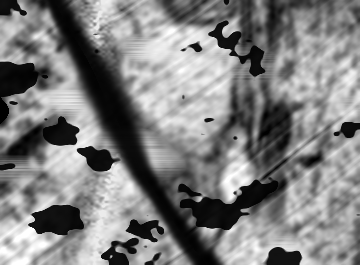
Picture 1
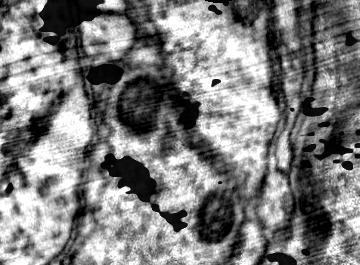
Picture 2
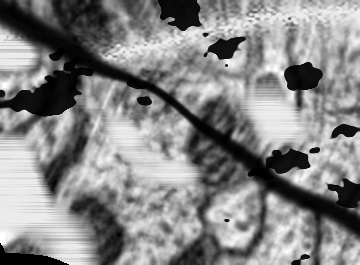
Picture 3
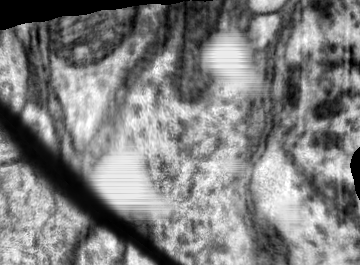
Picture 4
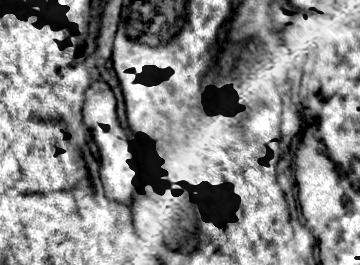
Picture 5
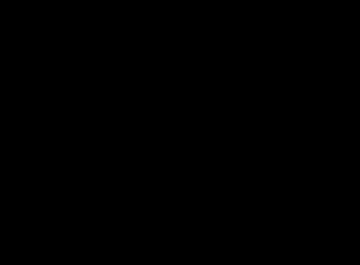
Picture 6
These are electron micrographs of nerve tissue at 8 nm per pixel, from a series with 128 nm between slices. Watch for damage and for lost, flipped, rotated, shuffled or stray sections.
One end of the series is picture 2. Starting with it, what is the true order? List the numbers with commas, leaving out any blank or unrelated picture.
2, 1, 5, 4, 3

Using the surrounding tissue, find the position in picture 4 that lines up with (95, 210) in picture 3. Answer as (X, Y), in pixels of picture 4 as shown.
(230, 262)

